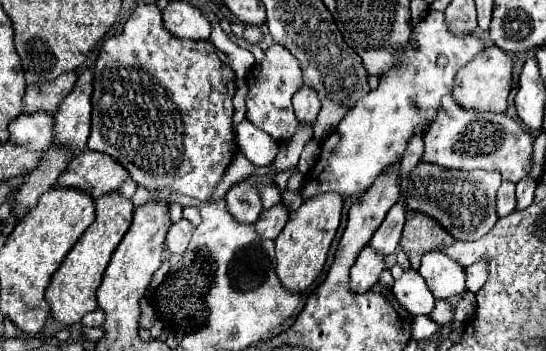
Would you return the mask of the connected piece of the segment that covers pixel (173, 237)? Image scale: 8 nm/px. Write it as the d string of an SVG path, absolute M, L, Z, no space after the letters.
M181 219L169 227L165 243L167 243L171 253L181 255L181 253L185 253L187 245L191 241L191 235L193 235L193 225L187 219Z

